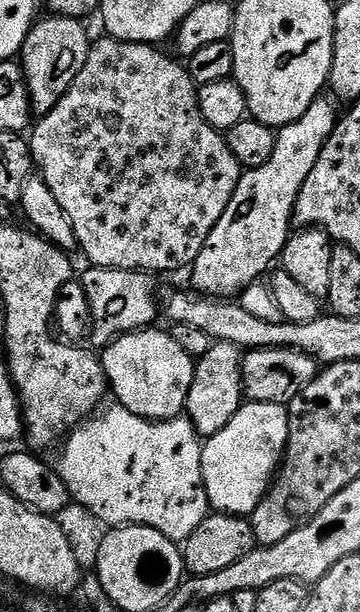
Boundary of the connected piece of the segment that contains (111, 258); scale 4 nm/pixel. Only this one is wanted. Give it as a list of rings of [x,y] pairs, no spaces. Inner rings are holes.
[[[109,36],[101,37],[95,37],[91,41],[88,60],[84,60],[84,68],[80,68],[76,80],[72,80],[72,88],[64,92],[52,112],[37,119],[28,138],[30,156],[34,159],[37,173],[46,181],[48,188],[52,188],[52,196],[56,196],[68,220],[72,220],[72,232],[76,232],[78,250],[87,258],[90,266],[140,270],[153,272],[158,276],[168,273],[169,270],[193,267],[196,256],[200,256],[200,252],[206,247],[208,236],[212,236],[212,228],[216,228],[220,216],[224,216],[224,208],[228,208],[228,200],[232,200],[236,184],[240,184],[244,173],[242,165],[236,160],[236,156],[232,156],[232,148],[228,148],[225,133],[212,128],[212,124],[204,120],[198,103],[198,87],[190,78],[189,69],[177,57],[174,59],[161,54],[158,51],[161,49],[149,42],[125,42]]]

